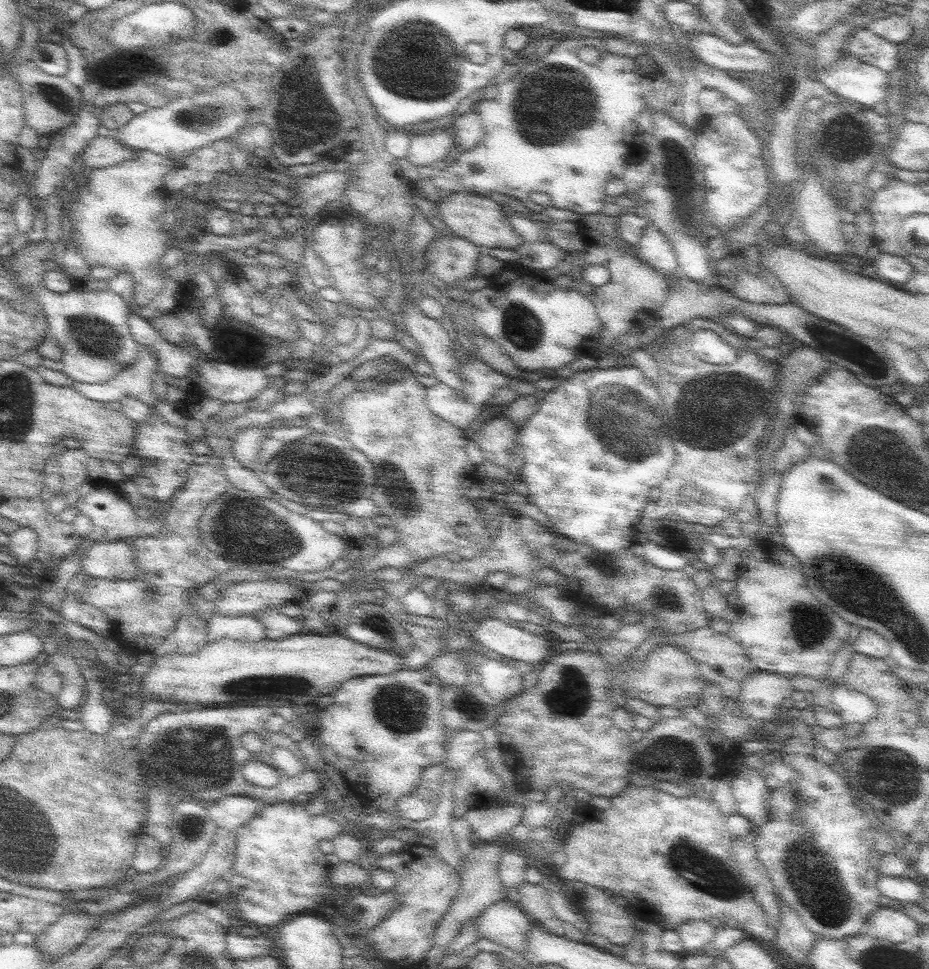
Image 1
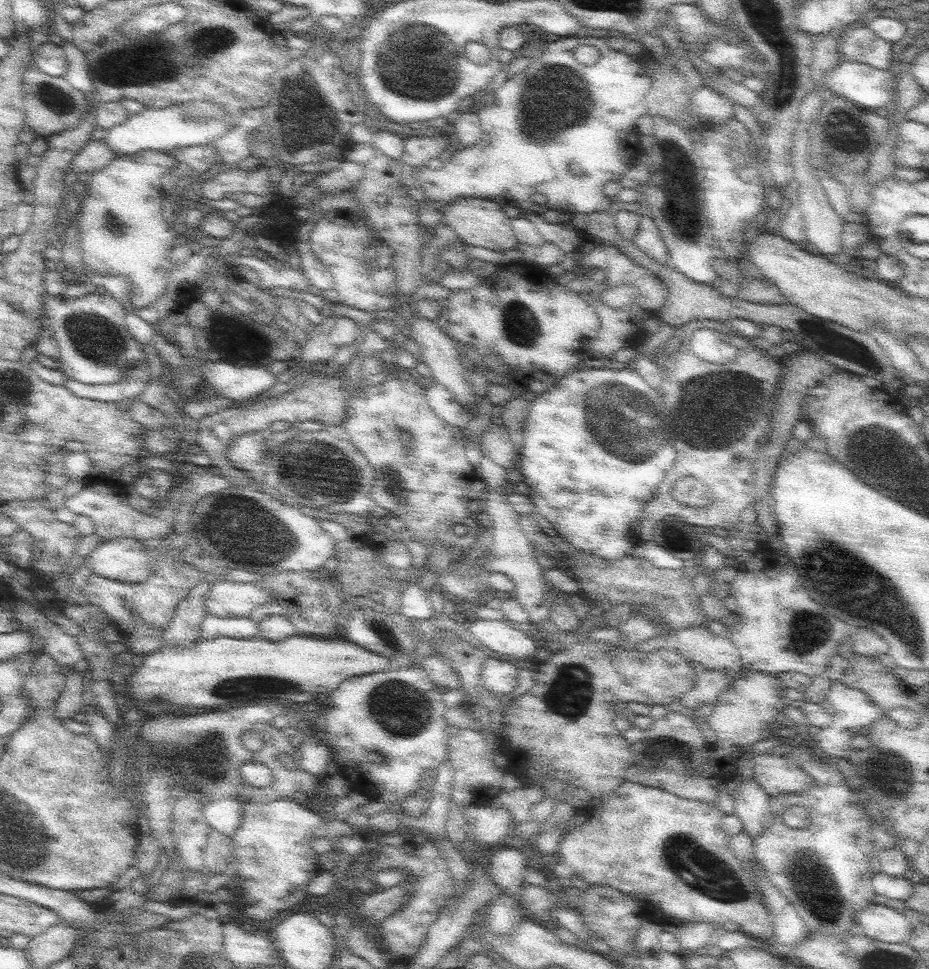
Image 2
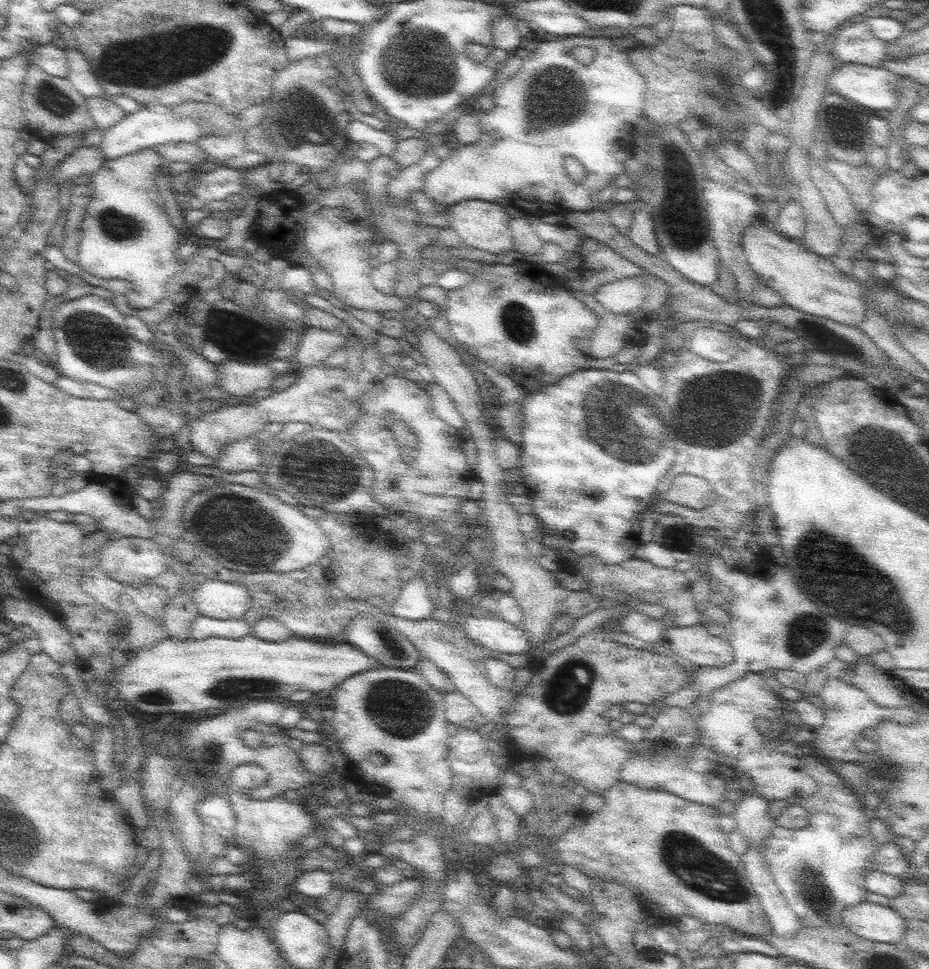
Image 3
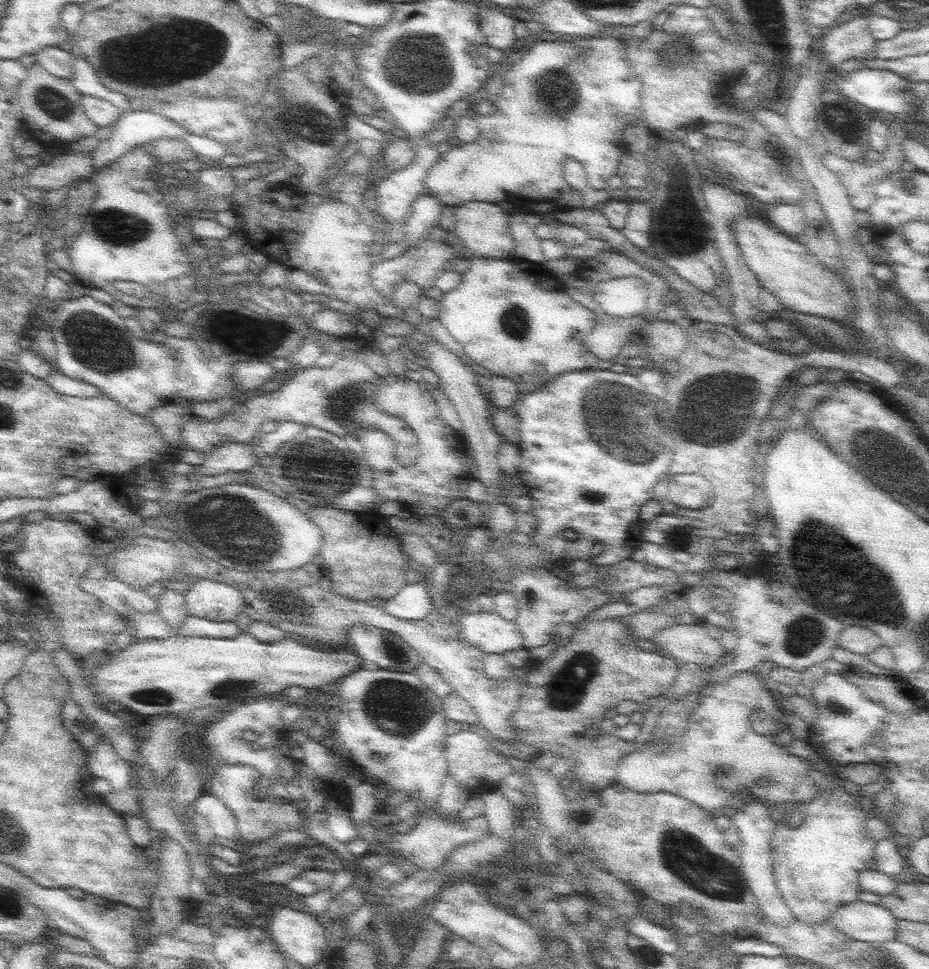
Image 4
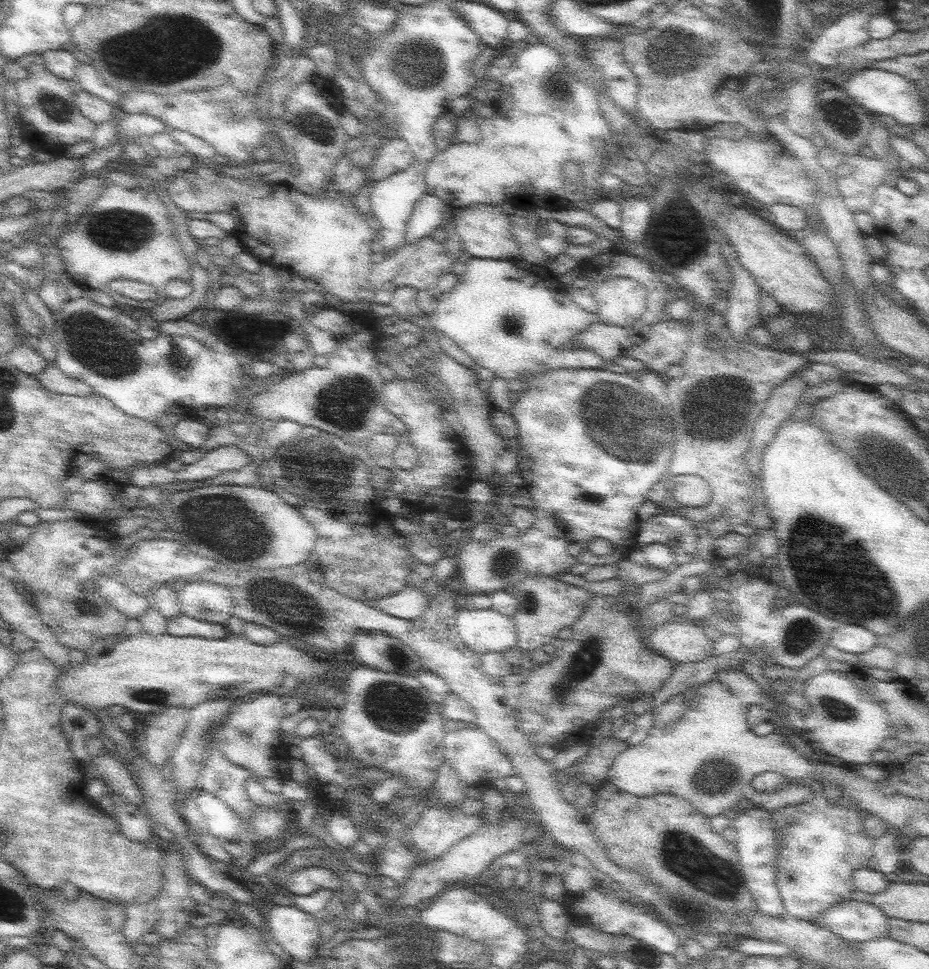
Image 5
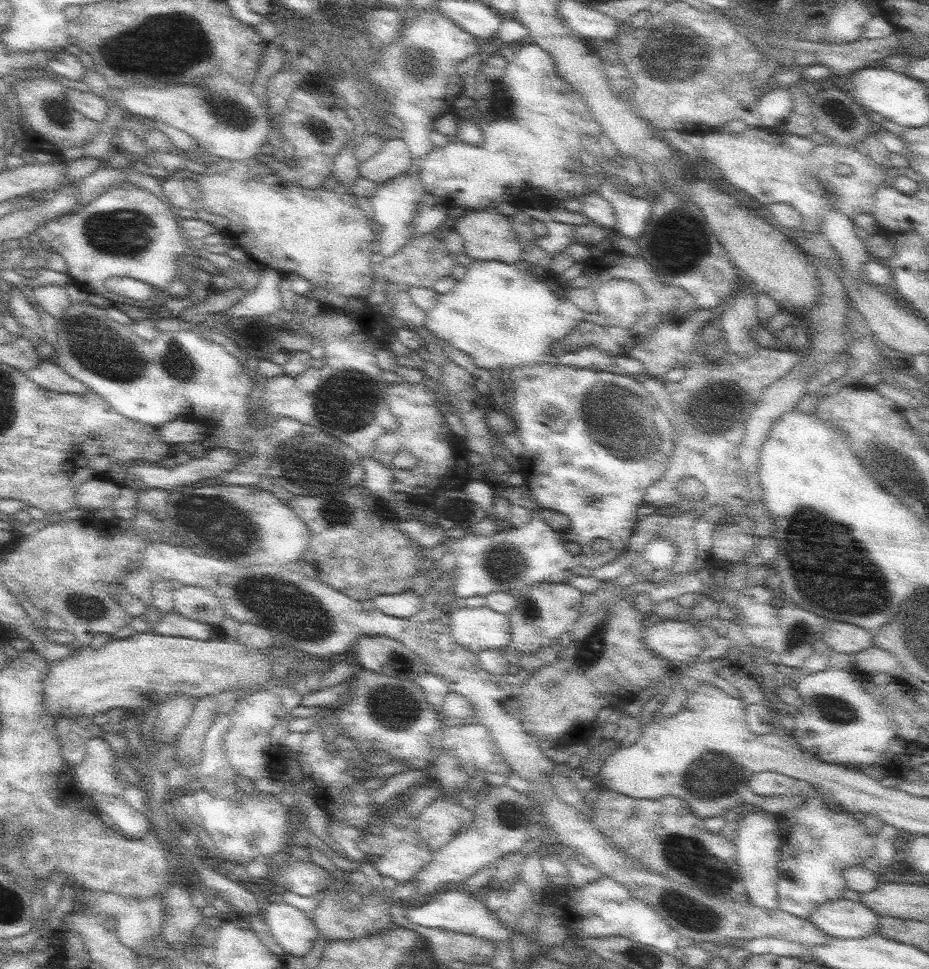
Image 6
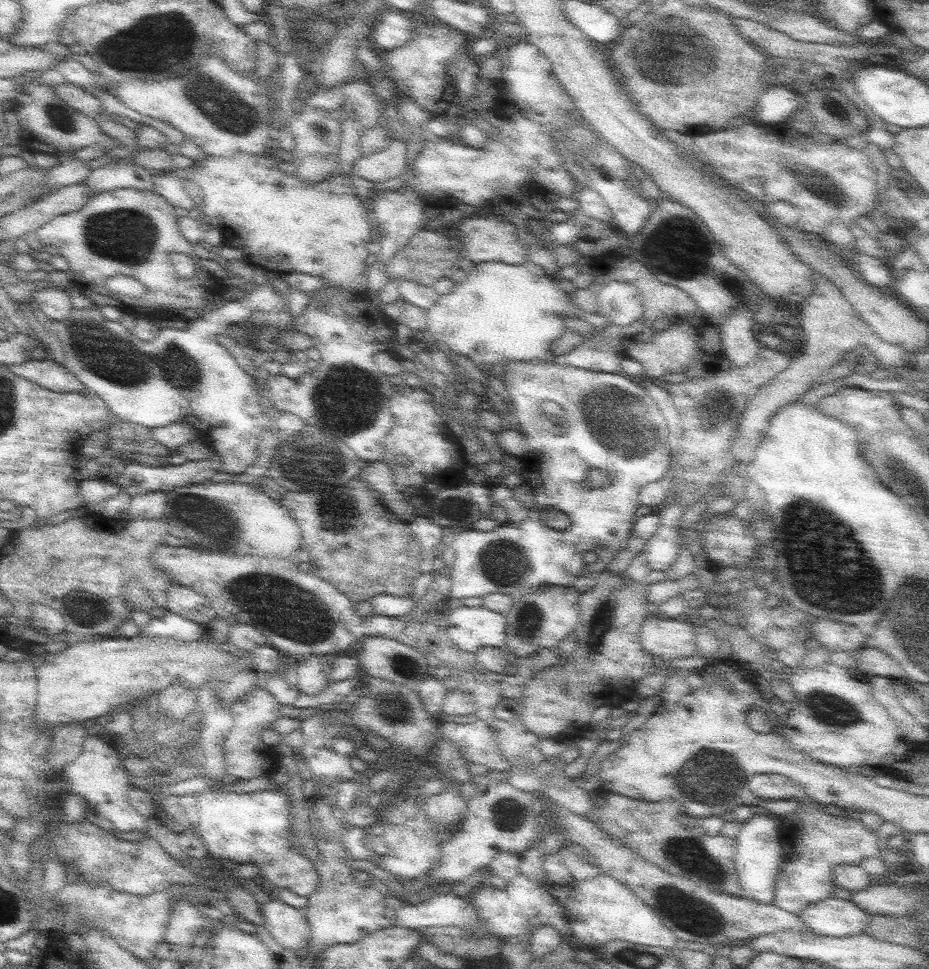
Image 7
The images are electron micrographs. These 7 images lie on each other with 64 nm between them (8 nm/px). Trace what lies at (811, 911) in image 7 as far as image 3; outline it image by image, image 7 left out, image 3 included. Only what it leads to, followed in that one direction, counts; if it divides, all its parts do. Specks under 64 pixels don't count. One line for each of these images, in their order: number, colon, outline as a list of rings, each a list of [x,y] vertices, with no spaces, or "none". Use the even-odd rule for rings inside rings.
3: [[[871,902],[845,908],[841,922],[841,928],[849,928],[853,934],[869,942],[895,944],[903,940],[905,934],[905,920],[893,908]]]
4: [[[855,900],[851,904],[839,906],[827,918],[827,922],[857,942],[879,944],[879,942],[897,938],[897,932],[895,932],[897,918],[877,902],[867,904],[867,902]]]
5: [[[845,900],[829,906],[815,922],[827,926],[847,942],[865,942],[887,938],[887,916],[867,902]]]
6: [[[829,900],[815,908],[807,918],[819,930],[827,932],[829,938],[865,938],[875,934],[879,916],[861,902],[853,900]]]

